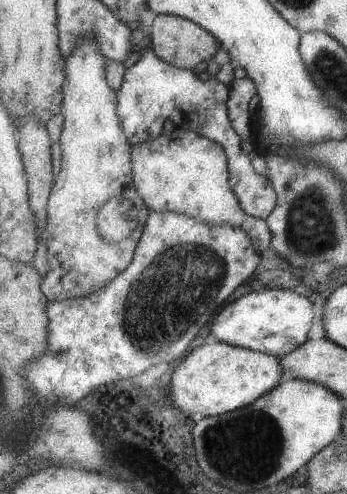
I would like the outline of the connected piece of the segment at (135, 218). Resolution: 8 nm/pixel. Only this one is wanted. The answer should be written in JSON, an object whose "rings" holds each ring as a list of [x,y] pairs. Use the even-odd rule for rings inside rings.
{"rings":[[[93,38],[80,40],[75,54],[67,60],[67,82],[63,86],[64,125],[60,136],[62,164],[48,200],[48,223],[44,234],[47,240],[49,270],[42,277],[42,289],[51,302],[83,298],[105,290],[136,256],[148,217],[152,213],[134,183],[132,142],[123,130],[118,115],[118,91],[107,80],[107,60],[99,43]]]}

